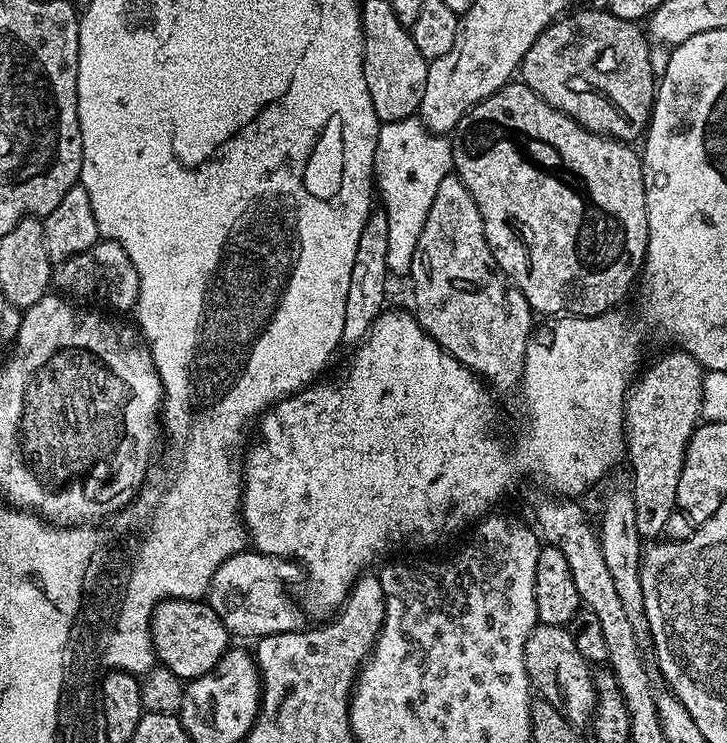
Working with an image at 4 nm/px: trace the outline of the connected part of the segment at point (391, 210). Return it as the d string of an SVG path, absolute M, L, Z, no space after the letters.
M416 116L381 123L372 170L378 200L384 203L381 205L386 214L388 270L393 277L407 277L412 271L414 250L422 226L426 226L426 214L430 214L434 194L442 178L453 171L451 139L431 132Z

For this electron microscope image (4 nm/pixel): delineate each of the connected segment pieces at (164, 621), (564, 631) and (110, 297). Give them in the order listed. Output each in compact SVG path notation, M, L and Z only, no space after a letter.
M203 599L163 600L152 611L151 629L152 649L156 652L157 661L185 682L212 672L230 647L230 633L222 618L218 618Z
M537 623L536 629L528 635L528 641L524 647L524 661L531 687L538 693L539 699L554 706L554 710L562 713L571 724L584 726L591 721L596 708L594 672L588 669L589 661L581 656L580 651L574 646L574 638L567 627L558 624Z
M101 239L90 250L82 250L82 254L74 254L70 258L59 261L55 265L51 287L57 293L71 298L84 306L99 306L104 310L117 308L124 312L135 309L138 298L138 270L134 270L134 262L130 262L130 254L122 250L120 244L113 240Z

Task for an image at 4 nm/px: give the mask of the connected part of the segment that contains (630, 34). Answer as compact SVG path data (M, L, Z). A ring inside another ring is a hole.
M611 10L576 12L573 16L567 16L553 20L536 39L534 46L526 50L518 69L519 79L530 90L534 90L534 94L574 118L582 127L600 136L610 136L613 140L639 141L648 131L658 83L657 73L652 73L653 49L645 29L639 23L618 18Z

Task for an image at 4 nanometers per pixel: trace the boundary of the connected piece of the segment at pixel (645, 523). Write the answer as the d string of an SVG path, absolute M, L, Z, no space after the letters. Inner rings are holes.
M670 351L672 352L660 357L635 379L625 400L625 449L632 468L630 491L634 502L634 524L640 538L646 542L661 537L665 521L676 508L678 478L681 477L686 446L700 422L704 401L705 371L700 363L688 352Z

